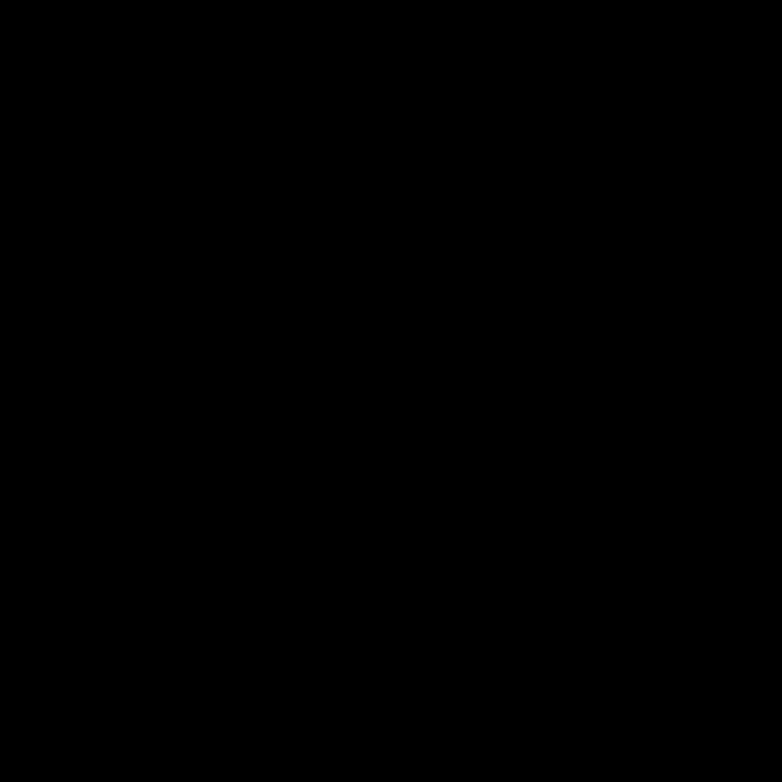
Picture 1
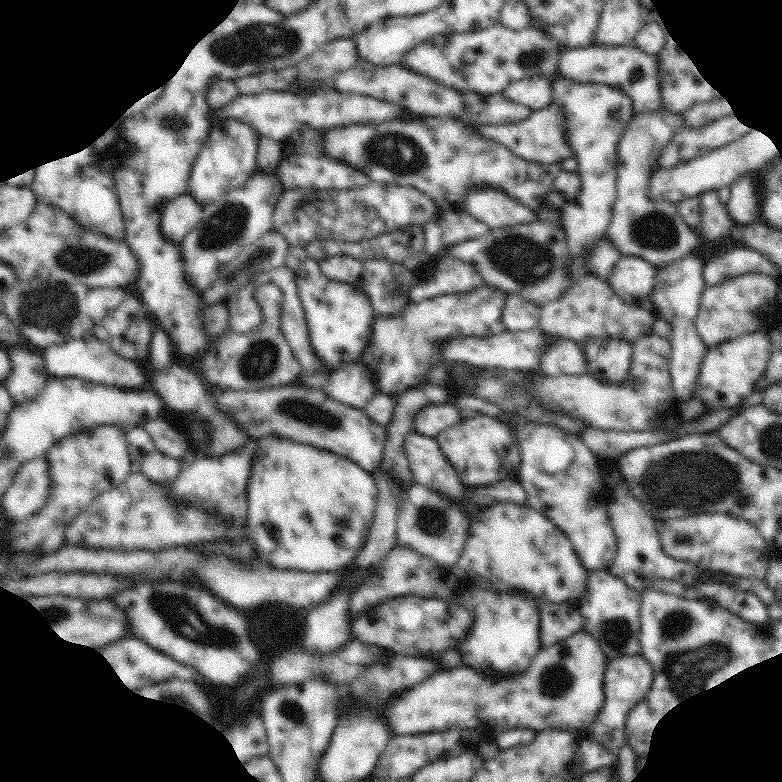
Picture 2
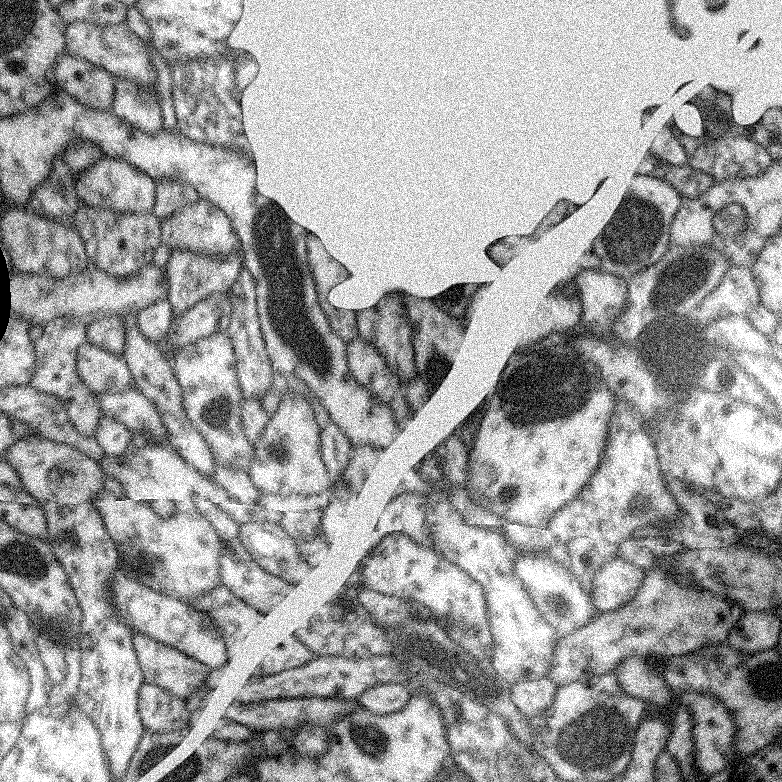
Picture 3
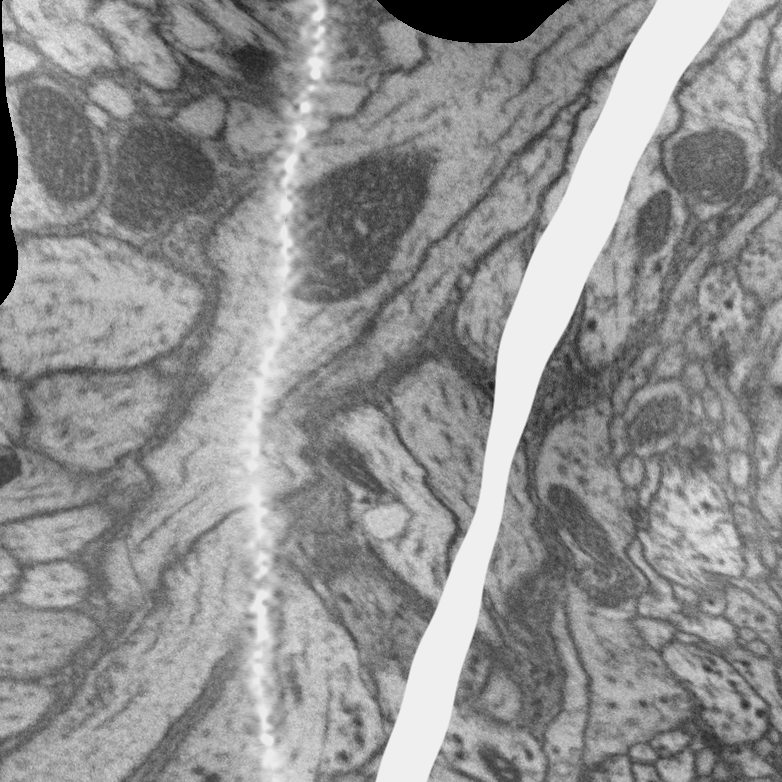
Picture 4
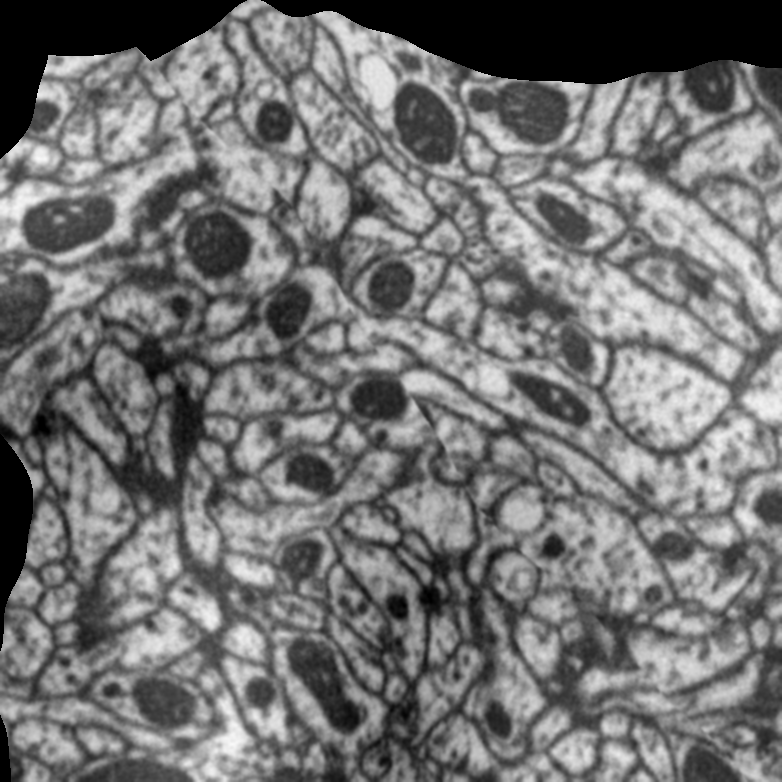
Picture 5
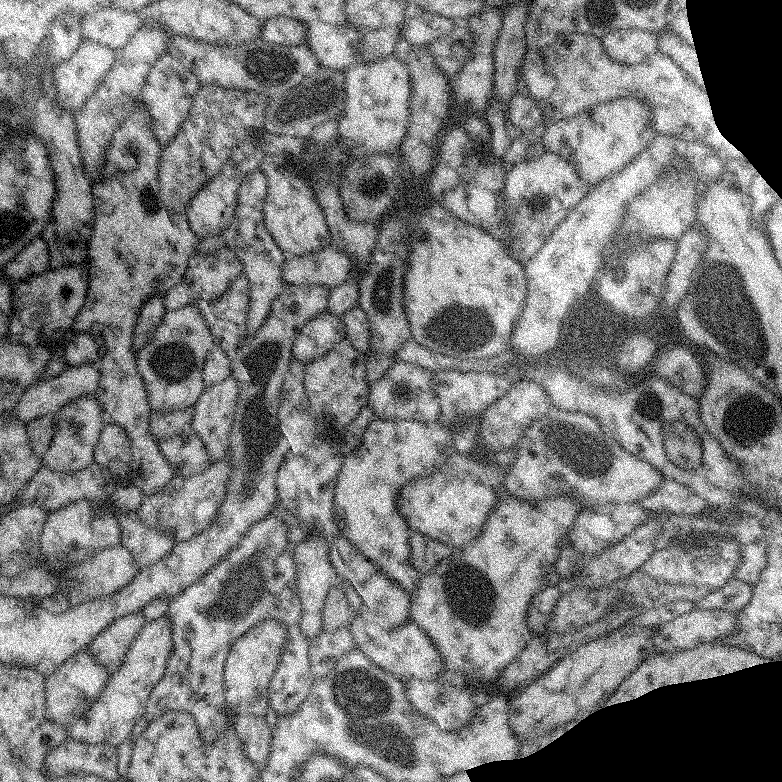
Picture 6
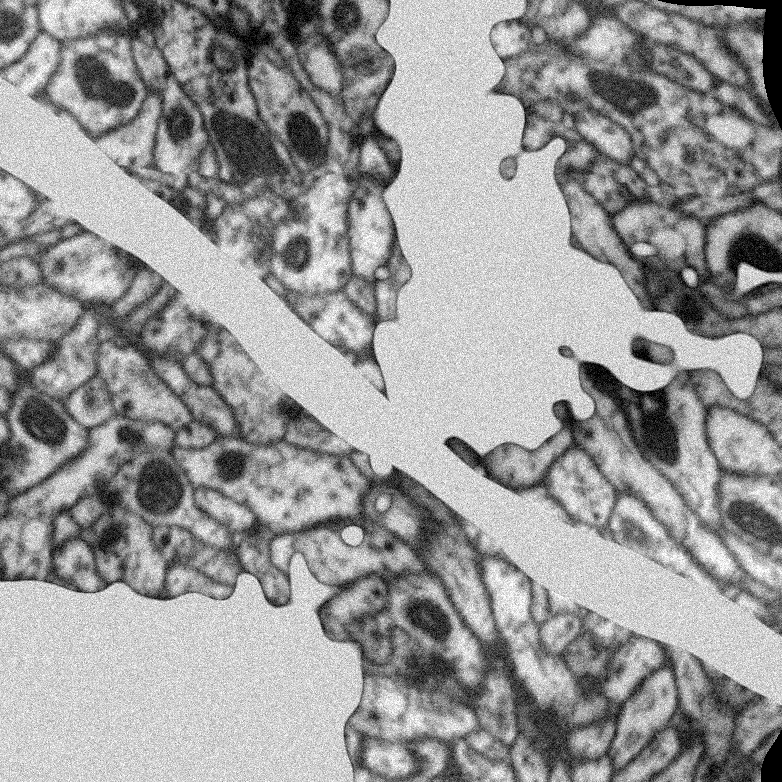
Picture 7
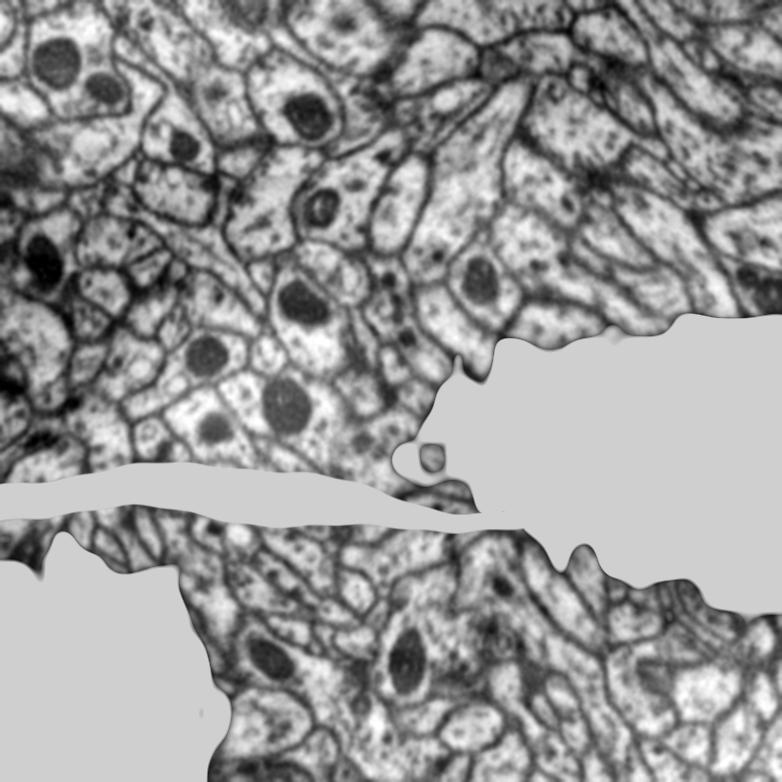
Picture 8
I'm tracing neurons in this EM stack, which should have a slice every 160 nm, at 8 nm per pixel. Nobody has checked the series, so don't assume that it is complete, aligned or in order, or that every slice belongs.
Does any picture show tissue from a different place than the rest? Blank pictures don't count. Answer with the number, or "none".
4

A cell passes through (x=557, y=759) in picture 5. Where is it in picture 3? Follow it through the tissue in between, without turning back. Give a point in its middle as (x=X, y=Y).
(x=381, y=700)

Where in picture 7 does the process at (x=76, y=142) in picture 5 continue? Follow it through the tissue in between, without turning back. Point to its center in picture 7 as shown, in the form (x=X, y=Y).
(x=27, y=79)

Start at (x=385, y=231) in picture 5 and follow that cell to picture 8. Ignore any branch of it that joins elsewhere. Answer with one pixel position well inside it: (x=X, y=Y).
(x=258, y=228)

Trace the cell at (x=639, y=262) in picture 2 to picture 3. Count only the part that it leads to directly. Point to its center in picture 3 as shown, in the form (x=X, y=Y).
(x=155, y=322)

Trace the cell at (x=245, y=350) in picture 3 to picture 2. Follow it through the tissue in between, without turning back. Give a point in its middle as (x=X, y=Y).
(x=563, y=356)

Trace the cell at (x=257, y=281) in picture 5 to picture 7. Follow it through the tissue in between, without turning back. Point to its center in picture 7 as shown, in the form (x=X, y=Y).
(x=98, y=270)

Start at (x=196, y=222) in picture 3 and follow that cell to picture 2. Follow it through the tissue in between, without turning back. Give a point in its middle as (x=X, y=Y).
(x=639, y=403)

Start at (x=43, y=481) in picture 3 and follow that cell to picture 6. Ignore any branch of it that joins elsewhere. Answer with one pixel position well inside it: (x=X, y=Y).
(x=55, y=295)

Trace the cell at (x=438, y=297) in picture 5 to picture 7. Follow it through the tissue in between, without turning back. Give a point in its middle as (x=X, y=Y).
(x=369, y=228)

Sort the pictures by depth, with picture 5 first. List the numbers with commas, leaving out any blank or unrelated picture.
5, 8, 7, 2, 6, 3

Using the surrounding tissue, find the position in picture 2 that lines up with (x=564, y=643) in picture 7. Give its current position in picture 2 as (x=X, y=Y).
(x=123, y=452)

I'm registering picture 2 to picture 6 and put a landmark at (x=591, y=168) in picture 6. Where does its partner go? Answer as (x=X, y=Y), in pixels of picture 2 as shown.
(x=141, y=528)

